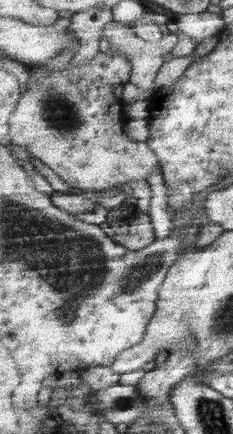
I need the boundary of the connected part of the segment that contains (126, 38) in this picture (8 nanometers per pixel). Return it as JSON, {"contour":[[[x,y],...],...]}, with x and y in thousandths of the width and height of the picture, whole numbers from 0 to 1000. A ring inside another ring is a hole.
{"contour":[[[506,48],[464,51],[446,88],[498,113],[524,113],[567,141],[558,189],[597,198],[601,212],[635,217],[670,205],[670,177],[704,150],[704,124],[738,120],[773,94],[773,74],[704,83],[687,97],[627,97],[571,65]]]}

